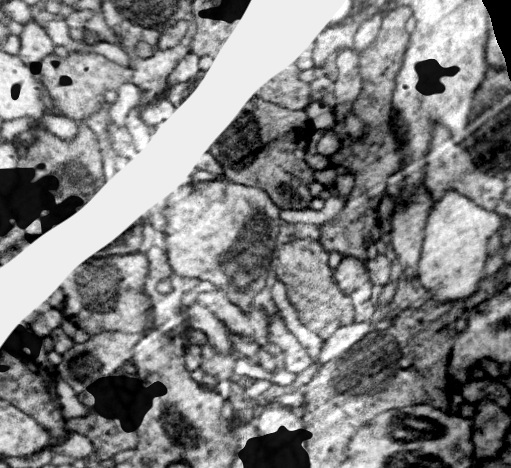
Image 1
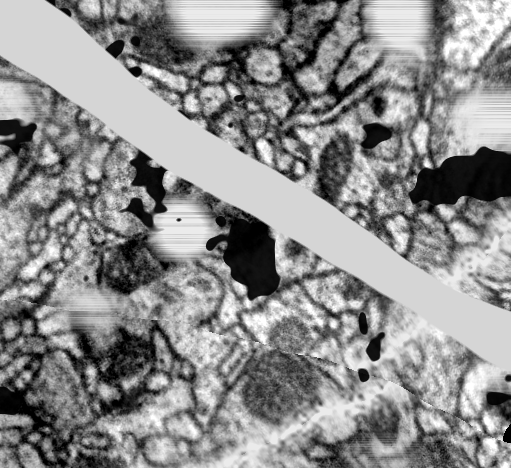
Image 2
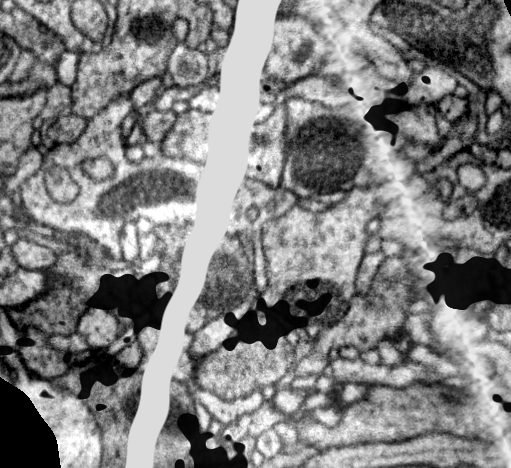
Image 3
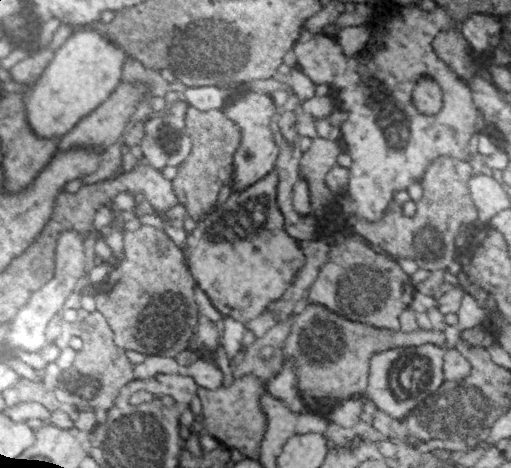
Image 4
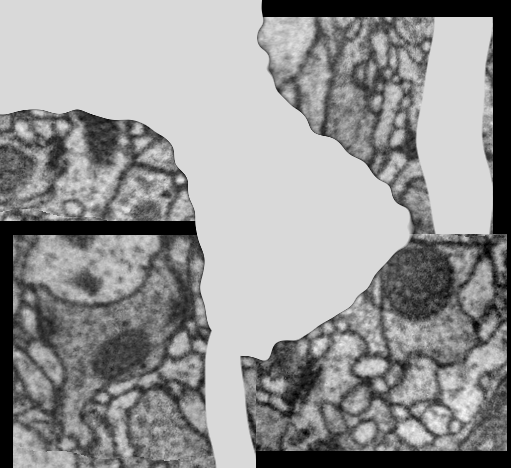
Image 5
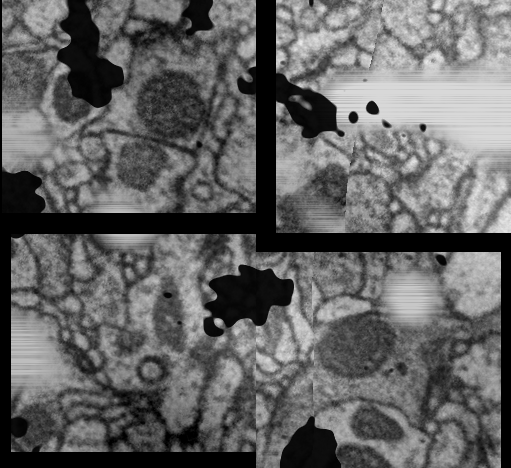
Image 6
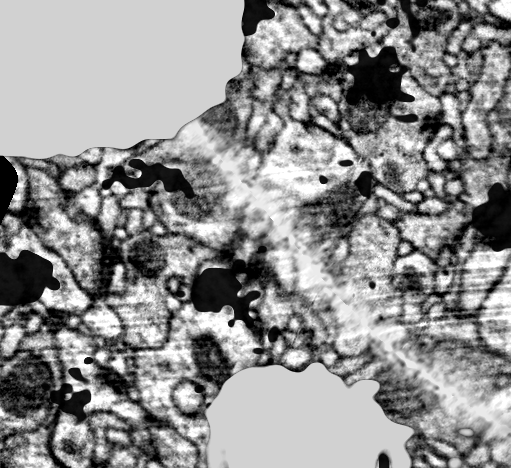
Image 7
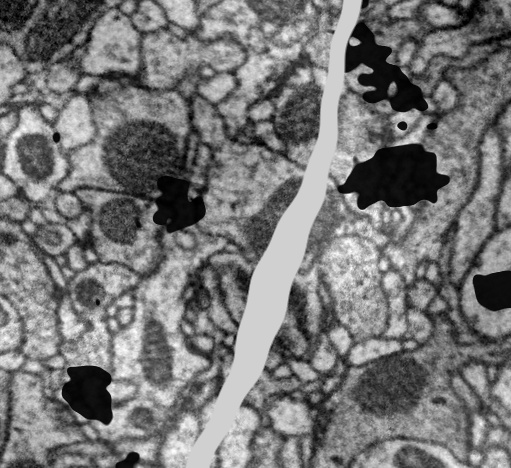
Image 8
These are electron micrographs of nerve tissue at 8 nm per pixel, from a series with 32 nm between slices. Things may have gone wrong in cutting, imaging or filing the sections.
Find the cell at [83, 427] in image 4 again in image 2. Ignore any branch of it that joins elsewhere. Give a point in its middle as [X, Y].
[46, 446]

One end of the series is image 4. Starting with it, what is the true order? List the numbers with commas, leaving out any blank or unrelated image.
4, 7, 1, 6, 8, 2, 5, 3

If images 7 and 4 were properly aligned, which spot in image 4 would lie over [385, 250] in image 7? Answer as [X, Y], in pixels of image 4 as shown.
[187, 174]

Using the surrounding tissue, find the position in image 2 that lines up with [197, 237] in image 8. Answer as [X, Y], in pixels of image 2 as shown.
[228, 282]

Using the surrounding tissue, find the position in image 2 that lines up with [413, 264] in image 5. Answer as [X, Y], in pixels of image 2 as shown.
[284, 369]

